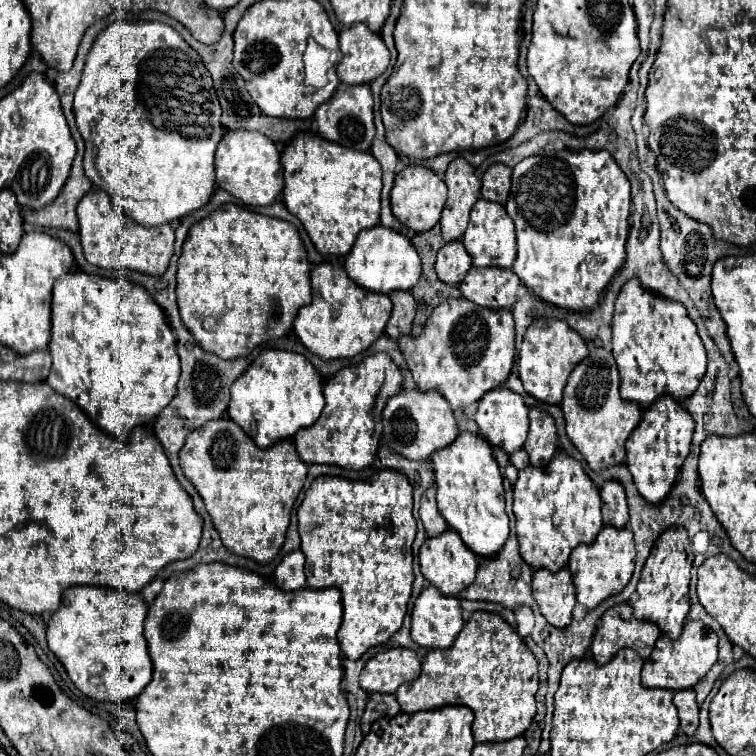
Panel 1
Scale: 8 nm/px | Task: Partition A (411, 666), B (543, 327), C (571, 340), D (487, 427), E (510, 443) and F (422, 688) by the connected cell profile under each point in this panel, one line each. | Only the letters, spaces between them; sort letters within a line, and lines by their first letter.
A
B C
D E
F

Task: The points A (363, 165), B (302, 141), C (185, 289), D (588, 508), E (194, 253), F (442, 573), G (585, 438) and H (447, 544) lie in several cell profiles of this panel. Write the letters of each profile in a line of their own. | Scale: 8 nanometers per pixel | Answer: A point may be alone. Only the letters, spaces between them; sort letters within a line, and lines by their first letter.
A B
C E
D
F H
G

